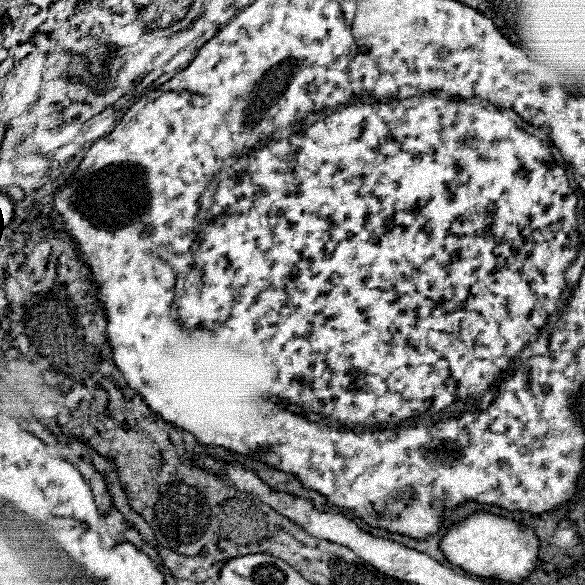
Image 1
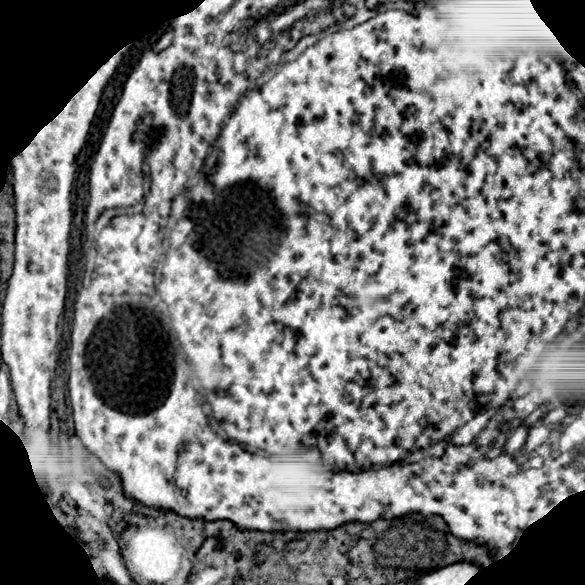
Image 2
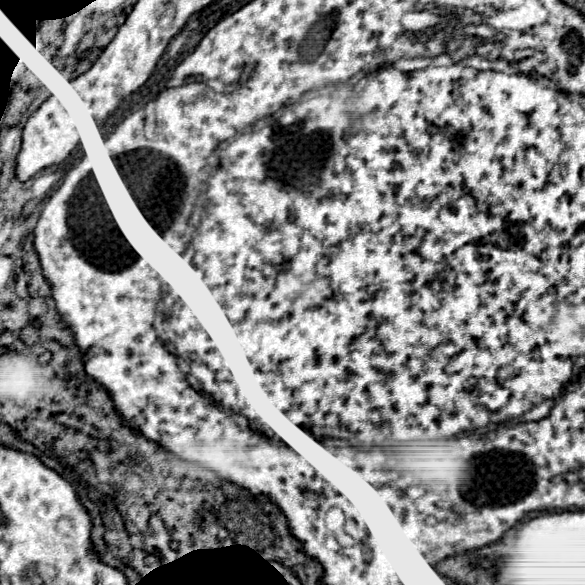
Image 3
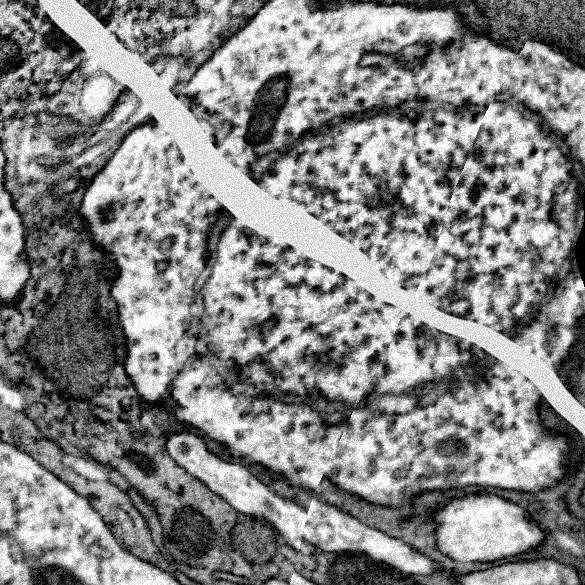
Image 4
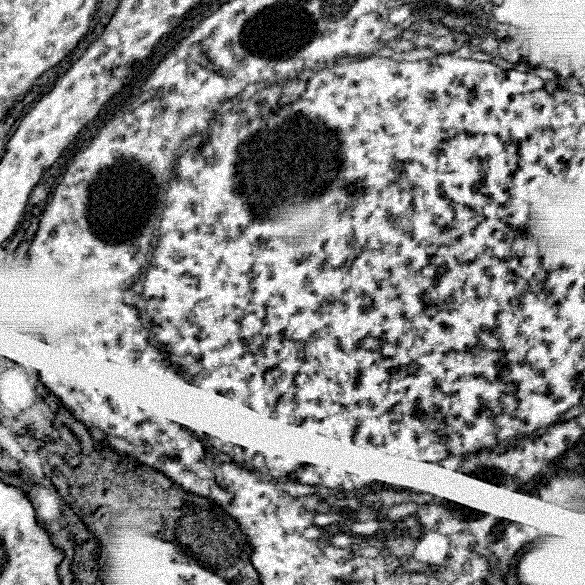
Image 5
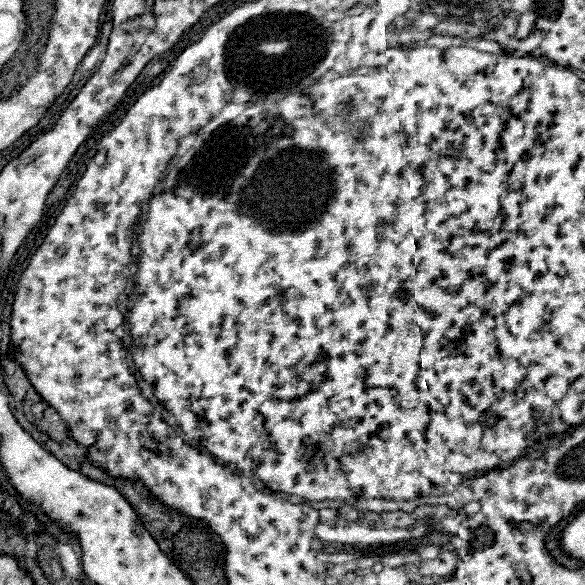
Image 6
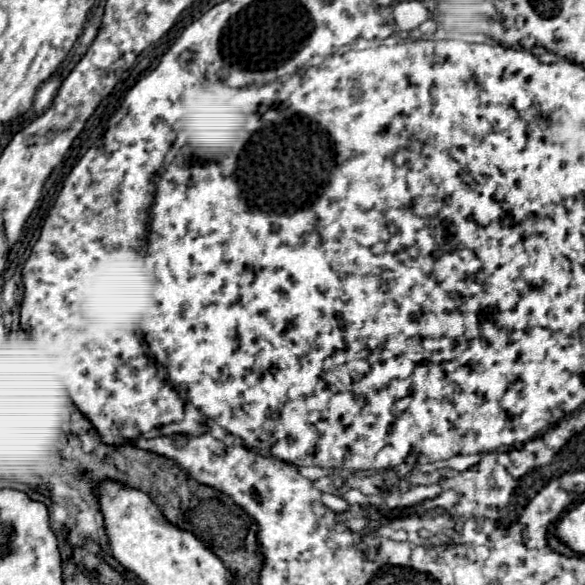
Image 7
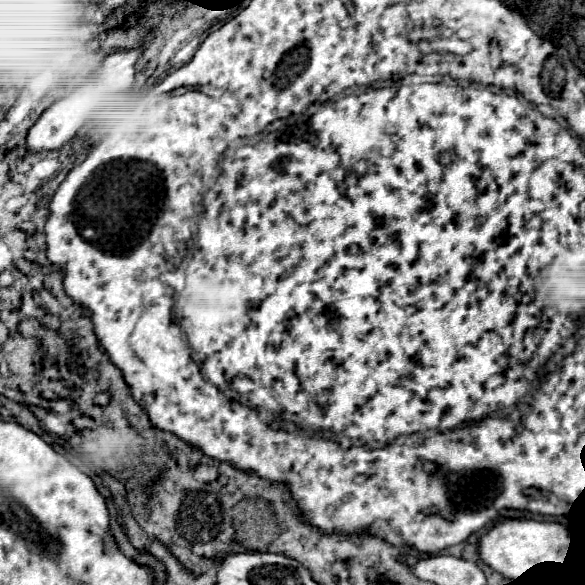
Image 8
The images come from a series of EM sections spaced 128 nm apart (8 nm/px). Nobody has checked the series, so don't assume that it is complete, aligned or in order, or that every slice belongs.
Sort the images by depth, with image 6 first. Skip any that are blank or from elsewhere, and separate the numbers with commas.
6, 7, 5, 2, 3, 8, 1, 4

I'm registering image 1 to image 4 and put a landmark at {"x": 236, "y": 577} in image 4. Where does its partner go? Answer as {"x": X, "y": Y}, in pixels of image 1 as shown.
{"x": 228, "y": 557}

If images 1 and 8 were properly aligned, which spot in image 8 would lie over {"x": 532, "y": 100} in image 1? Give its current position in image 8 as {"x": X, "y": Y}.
{"x": 537, "y": 93}

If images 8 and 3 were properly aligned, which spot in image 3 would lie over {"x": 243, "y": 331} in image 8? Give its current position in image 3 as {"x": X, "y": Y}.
{"x": 260, "y": 323}

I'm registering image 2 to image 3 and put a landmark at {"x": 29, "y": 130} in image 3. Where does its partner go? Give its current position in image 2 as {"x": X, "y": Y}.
{"x": 10, "y": 347}

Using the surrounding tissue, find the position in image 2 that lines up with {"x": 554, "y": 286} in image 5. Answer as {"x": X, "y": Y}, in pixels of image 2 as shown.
{"x": 527, "y": 167}

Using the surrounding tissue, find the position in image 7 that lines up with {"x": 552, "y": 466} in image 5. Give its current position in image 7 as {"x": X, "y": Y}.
{"x": 561, "y": 453}

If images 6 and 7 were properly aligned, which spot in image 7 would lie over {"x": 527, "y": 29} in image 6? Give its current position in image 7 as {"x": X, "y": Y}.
{"x": 521, "y": 18}

